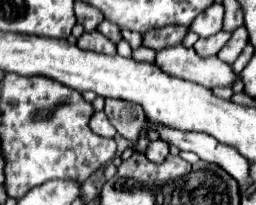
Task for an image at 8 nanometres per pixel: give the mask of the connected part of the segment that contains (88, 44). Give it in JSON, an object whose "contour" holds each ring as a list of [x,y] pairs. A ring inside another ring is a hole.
{"contour":[[[98,30],[94,32],[84,32],[78,38],[78,48],[82,50],[92,50],[92,52],[100,52],[100,54],[116,54],[116,44],[110,42],[104,34],[100,34]]]}

